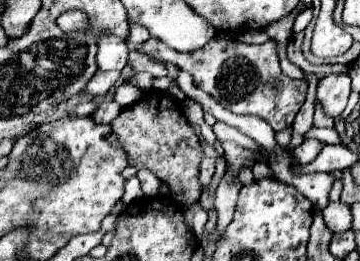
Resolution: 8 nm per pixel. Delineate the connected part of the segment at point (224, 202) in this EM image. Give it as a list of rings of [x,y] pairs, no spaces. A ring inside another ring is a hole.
[[[221,179],[219,187],[217,187],[217,195],[215,195],[215,209],[219,213],[219,219],[217,219],[217,237],[215,237],[215,243],[223,237],[225,233],[225,227],[229,225],[231,217],[233,217],[233,209],[235,209],[235,203],[237,203],[237,191],[239,191],[241,183],[235,179],[233,185],[229,185],[225,179]]]

